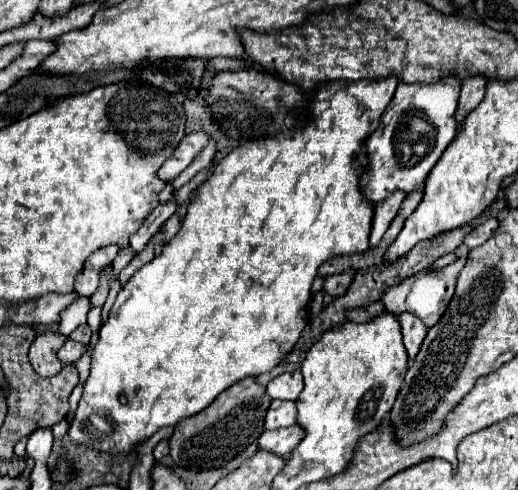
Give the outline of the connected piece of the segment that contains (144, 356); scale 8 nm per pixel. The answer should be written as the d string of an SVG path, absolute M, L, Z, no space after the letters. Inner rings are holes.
M389 76L383 80L359 80L359 84L347 84L347 80L331 80L331 84L319 84L311 92L311 102L305 110L305 126L285 130L277 136L251 140L231 150L215 168L213 174L195 190L195 198L187 206L187 214L181 222L179 232L163 246L163 252L139 268L131 280L121 288L111 312L109 320L99 330L99 340L91 350L91 376L85 384L85 390L79 400L79 408L75 420L69 426L71 440L91 446L101 452L127 454L139 442L147 440L153 432L163 426L175 426L179 420L189 418L203 408L207 408L219 392L239 382L243 376L259 376L269 372L277 364L285 360L285 356L293 350L293 344L299 340L301 330L307 324L307 304L311 298L311 286L317 276L319 266L339 254L365 252L369 248L369 232L373 220L373 204L367 202L359 188L359 176L367 168L367 138L375 132L383 108L391 102L391 96L397 88L397 78ZM119 394L127 396L127 404L119 402Z

